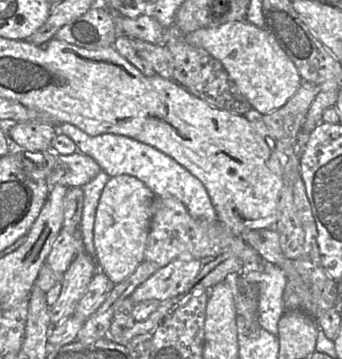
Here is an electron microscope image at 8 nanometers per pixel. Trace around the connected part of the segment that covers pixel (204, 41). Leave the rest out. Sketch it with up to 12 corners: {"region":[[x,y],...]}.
{"region":[[246,19],[187,34],[262,115],[303,83],[274,37]]}

